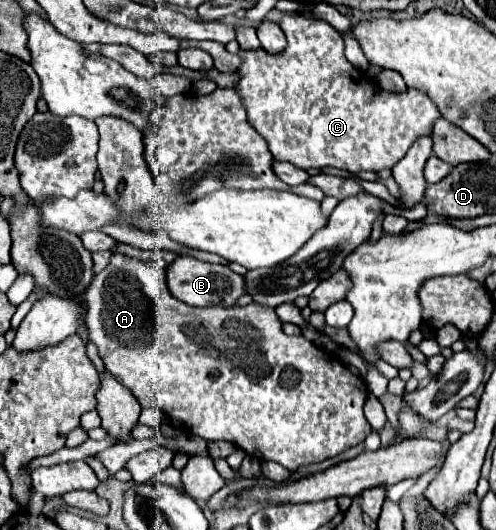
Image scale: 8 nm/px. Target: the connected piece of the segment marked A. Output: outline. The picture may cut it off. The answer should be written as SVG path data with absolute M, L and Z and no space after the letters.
M112 254L108 266L100 274L94 276L90 288L86 290L86 302L88 302L86 324L88 324L88 330L90 330L90 340L98 346L98 356L102 358L106 370L126 390L132 392L132 396L138 400L138 404L142 408L154 408L160 414L178 420L182 432L200 436L204 440L228 440L234 446L242 448L248 456L278 462L288 472L296 472L300 466L318 464L318 462L324 462L328 458L334 458L334 456L342 454L344 450L356 446L358 442L362 442L370 434L372 426L368 424L368 420L364 418L364 412L362 412L362 406L364 406L366 396L368 396L366 382L362 378L350 374L350 370L346 370L346 366L334 354L324 352L322 348L308 342L306 338L286 336L282 332L280 318L276 316L274 308L270 308L270 306L262 306L262 304L252 302L248 306L234 306L234 308L222 308L222 306L192 308L192 306L178 302L168 292L166 268L168 268L168 264L162 258L158 258L158 260L138 260L138 258L130 258L130 256L124 256L124 254Z

